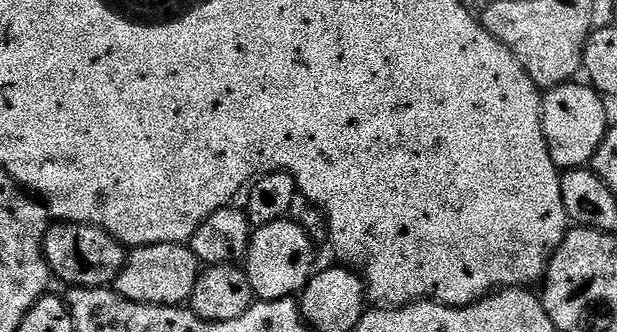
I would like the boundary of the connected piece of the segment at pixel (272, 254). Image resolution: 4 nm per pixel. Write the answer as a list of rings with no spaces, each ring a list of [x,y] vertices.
[[[296,219],[276,220],[256,229],[249,237],[249,255],[243,267],[249,276],[251,290],[258,301],[287,300],[305,291],[315,274],[313,239]]]

